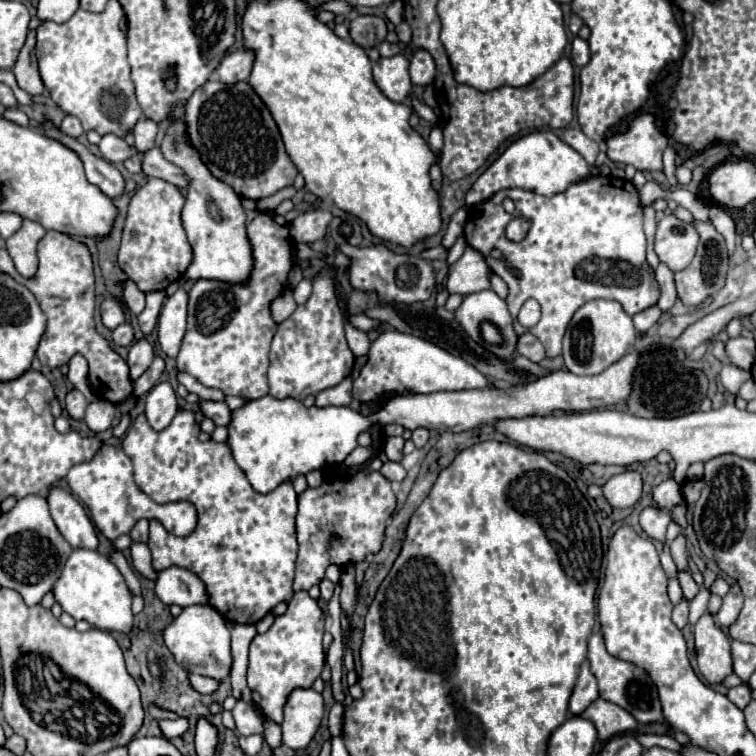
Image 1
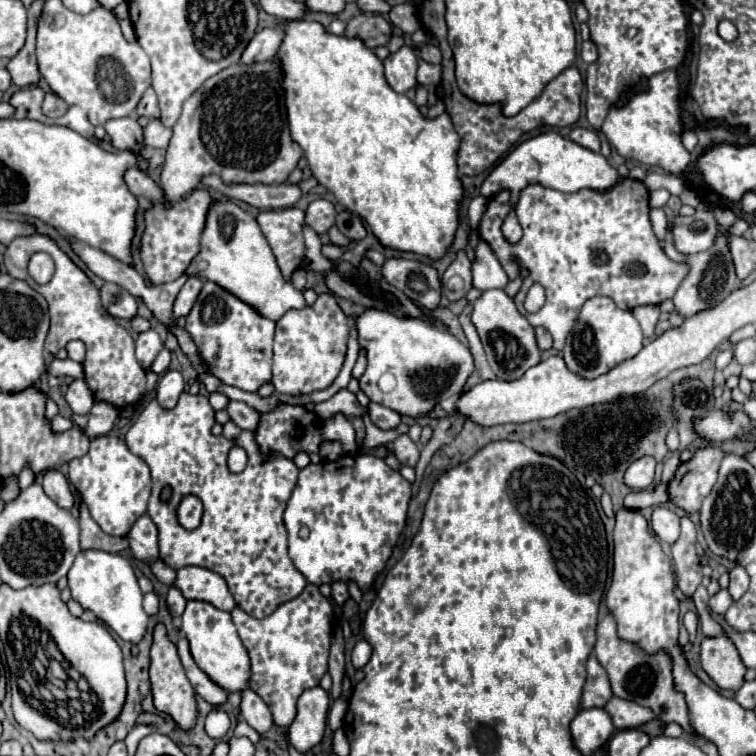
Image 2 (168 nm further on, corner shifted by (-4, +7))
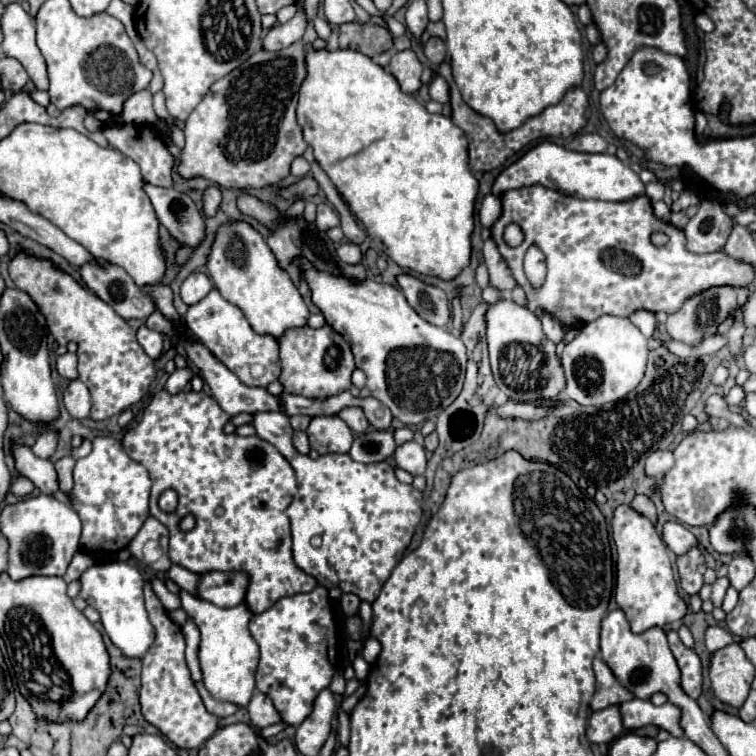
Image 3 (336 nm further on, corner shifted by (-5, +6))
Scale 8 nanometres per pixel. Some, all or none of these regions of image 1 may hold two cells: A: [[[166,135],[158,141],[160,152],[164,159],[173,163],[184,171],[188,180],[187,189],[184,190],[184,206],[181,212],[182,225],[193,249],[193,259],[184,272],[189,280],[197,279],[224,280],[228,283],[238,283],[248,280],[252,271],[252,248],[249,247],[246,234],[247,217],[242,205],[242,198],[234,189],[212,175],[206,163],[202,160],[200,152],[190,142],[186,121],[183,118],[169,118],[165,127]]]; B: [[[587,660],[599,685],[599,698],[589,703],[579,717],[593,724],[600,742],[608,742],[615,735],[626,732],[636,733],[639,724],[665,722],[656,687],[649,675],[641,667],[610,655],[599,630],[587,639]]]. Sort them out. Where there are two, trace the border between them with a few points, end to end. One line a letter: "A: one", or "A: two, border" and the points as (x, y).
A: one
B: two, border (599, 698), (604, 698), (618, 704), (627, 710), (639, 723)

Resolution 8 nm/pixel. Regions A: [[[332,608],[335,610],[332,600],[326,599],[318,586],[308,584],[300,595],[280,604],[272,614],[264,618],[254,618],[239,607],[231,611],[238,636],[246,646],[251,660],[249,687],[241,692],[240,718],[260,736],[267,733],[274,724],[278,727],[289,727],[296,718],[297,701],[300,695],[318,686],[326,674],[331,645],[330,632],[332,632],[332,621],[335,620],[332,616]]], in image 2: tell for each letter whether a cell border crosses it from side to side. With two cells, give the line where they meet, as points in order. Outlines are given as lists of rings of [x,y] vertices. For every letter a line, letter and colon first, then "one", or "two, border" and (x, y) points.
A: two, border (248, 687), (266, 704), (274, 723)

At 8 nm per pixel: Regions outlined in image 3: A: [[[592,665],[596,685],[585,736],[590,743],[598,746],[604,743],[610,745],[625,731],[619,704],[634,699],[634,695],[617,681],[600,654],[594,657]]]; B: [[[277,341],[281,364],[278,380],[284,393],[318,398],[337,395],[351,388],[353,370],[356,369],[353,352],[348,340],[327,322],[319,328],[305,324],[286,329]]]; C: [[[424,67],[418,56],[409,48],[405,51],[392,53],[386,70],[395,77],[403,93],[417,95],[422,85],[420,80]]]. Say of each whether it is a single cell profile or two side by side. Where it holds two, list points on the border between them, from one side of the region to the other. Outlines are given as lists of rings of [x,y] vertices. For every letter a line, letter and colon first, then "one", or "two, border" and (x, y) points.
A: two, border (618, 706), (611, 704), (591, 711)
B: one
C: one

